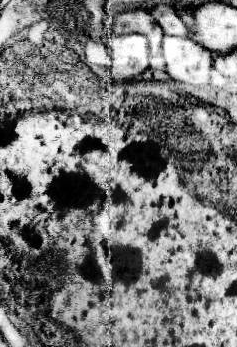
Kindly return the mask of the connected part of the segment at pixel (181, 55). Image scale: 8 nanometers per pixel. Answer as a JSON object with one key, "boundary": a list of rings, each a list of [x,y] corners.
{"boundary":[[[163,37],[163,57],[165,71],[171,79],[185,85],[205,85],[209,81],[209,69],[213,65],[213,55],[197,45],[195,41],[179,37]]]}

